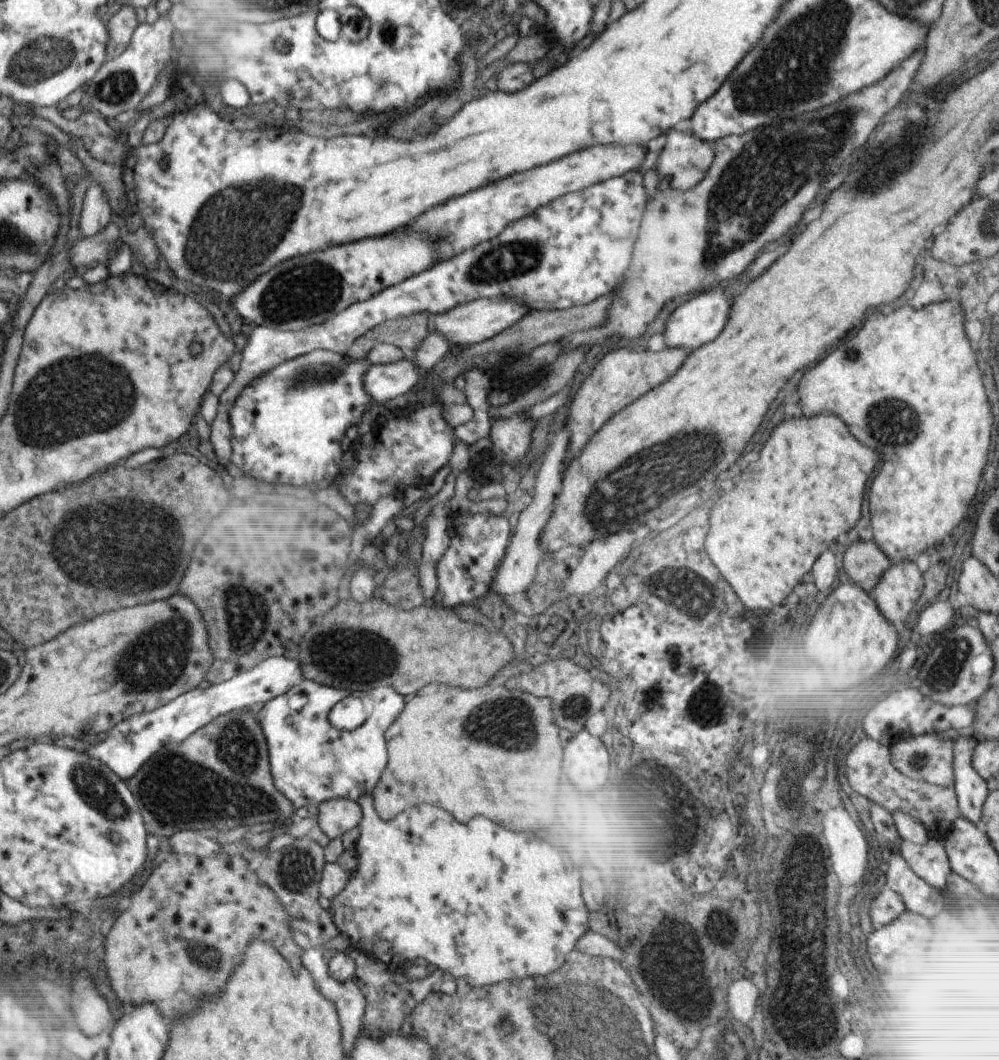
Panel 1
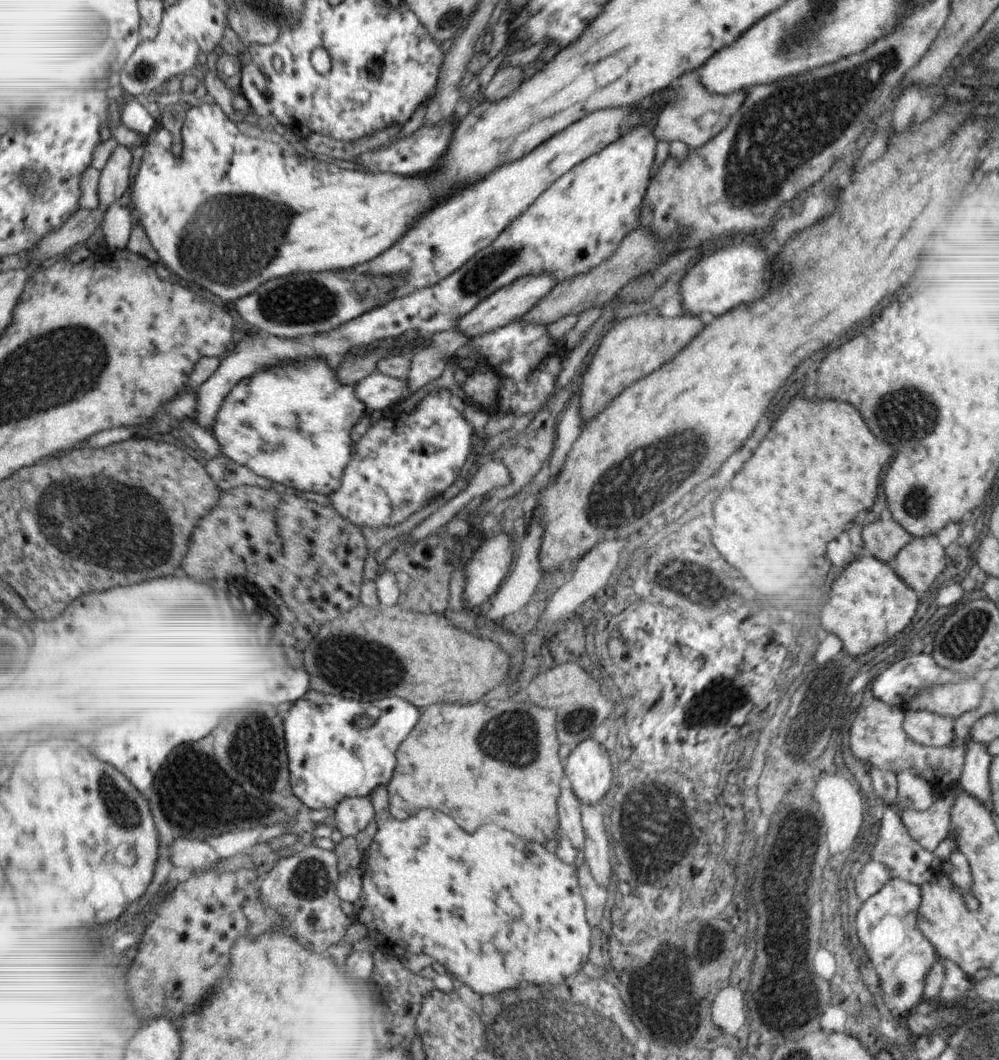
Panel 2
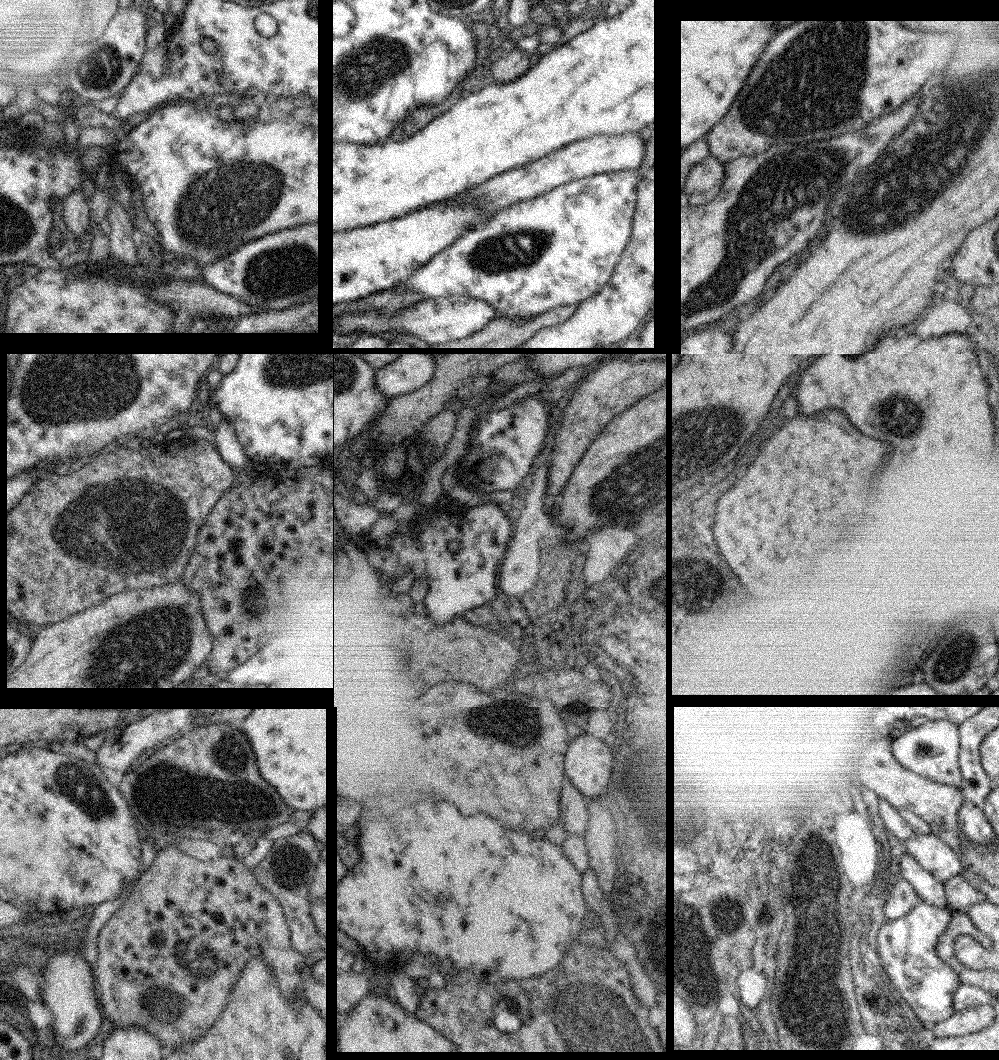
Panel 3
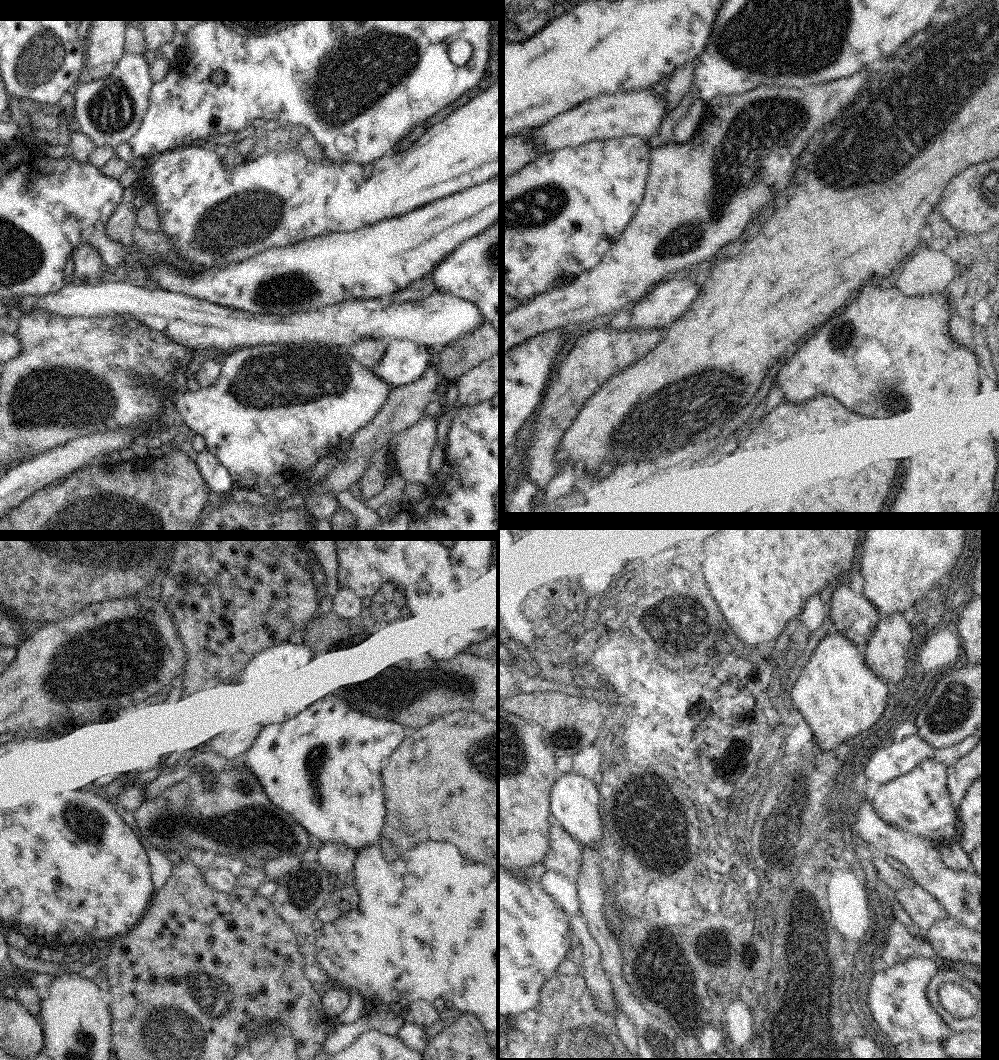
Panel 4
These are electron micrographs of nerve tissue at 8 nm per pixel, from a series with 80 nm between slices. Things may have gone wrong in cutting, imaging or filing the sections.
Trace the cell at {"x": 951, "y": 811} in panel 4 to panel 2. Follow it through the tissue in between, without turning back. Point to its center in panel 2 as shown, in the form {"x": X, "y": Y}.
{"x": 936, "y": 731}

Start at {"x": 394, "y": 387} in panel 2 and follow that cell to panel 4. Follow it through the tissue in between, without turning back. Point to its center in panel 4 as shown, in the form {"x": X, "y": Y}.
{"x": 405, "y": 362}

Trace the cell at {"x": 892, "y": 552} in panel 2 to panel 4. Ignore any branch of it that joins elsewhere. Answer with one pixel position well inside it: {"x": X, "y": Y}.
{"x": 853, "y": 615}

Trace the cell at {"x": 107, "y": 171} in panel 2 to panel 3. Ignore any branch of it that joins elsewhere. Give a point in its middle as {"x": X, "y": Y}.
{"x": 76, "y": 214}

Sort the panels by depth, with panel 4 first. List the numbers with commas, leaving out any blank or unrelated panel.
4, 3, 1, 2

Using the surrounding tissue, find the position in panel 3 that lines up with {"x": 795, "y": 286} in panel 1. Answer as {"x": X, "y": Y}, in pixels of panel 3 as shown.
{"x": 810, "y": 306}

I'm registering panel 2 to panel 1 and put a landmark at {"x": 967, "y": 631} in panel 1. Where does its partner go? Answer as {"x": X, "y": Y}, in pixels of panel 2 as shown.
{"x": 985, "y": 607}

